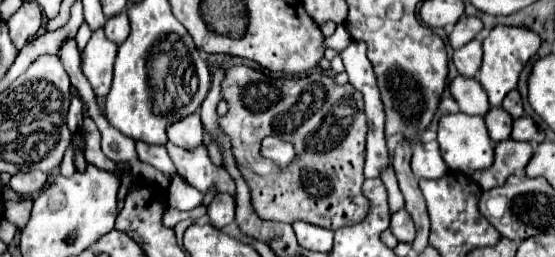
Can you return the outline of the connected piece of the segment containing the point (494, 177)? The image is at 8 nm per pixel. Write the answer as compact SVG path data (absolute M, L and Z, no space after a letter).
M504 140L494 144L494 162L490 168L476 170L472 174L472 180L482 188L490 190L496 186L502 186L510 174L522 172L532 156L532 148L526 142L516 140Z

